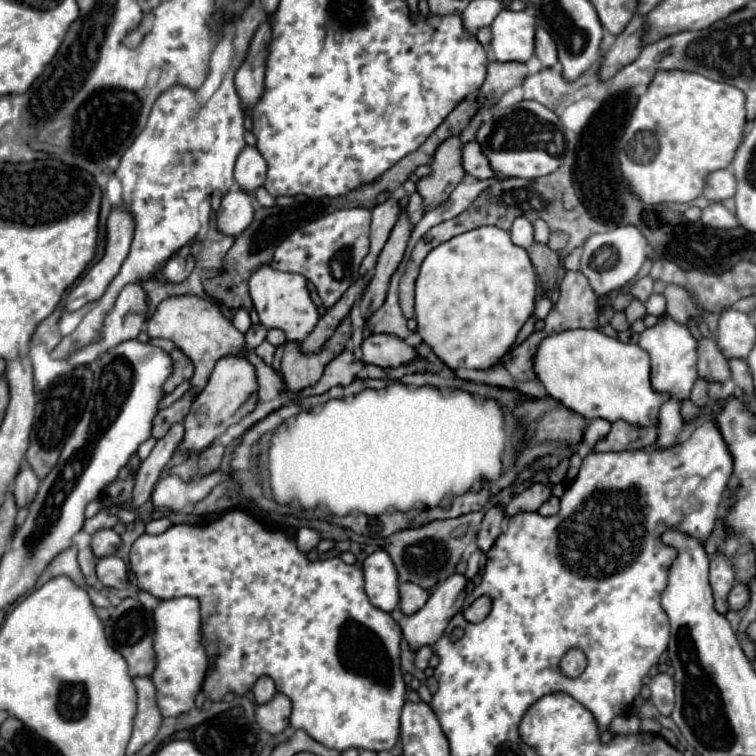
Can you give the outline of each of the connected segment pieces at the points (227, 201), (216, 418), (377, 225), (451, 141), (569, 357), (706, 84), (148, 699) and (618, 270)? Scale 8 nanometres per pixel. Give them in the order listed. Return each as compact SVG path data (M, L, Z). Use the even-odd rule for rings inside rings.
M231 188L223 196L221 206L217 210L217 228L223 234L239 236L251 224L253 214L255 214L253 196L247 194L245 190Z
M225 356L221 358L215 368L213 374L207 382L207 386L199 392L199 396L195 398L191 412L185 418L185 438L177 448L177 456L187 456L187 454L199 454L203 448L207 448L215 438L219 438L221 434L227 432L229 426L241 422L247 414L251 414L259 402L257 398L257 376L255 376L255 368L251 366L251 362L243 356Z
M389 198L383 204L373 208L373 224L371 224L371 236L369 236L371 244L369 244L369 254L365 256L361 270L359 270L361 278L367 276L375 268L377 256L379 256L381 248L385 246L385 242L391 234L391 228L397 222L397 216L399 216L399 200L395 200L395 198Z
M459 136L447 138L435 152L431 164L431 176L421 178L417 182L417 192L423 196L427 210L443 204L453 192L453 188L465 176L461 150L463 150L463 142L459 140Z
M576 329L547 336L535 354L535 372L547 392L585 418L657 426L659 408L671 398L655 392L649 382L649 354L637 344L625 344L599 329Z
M659 70L617 140L621 174L645 204L691 202L701 196L707 174L731 164L743 126L745 94L739 88L695 72Z
M149 676L135 678L137 686L137 716L135 716L135 728L131 742L127 746L127 754L135 754L141 750L151 738L155 738L163 716L159 714L159 706L155 702L155 684Z
M617 226L615 230L611 232L605 232L605 234L595 234L589 242L585 242L585 252L583 252L583 258L581 258L581 272L589 278L589 284L591 288L599 294L599 296L605 296L607 292L611 290L619 290L623 288L625 284L629 284L631 280L635 280L639 268L643 266L647 254L645 254L645 248L647 248L647 240L643 238L643 234L635 228L635 226ZM601 246L611 246L615 252L617 252L617 264L609 270L593 270L591 268L591 256L593 252L597 252Z

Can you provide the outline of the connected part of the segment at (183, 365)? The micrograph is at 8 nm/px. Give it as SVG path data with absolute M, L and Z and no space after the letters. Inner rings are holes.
M175 348L175 350L171 352L171 356L173 356L173 360L175 360L175 372L173 372L173 376L167 380L167 384L165 384L165 392L167 392L167 394L173 392L173 388L179 386L183 380L187 380L187 378L193 376L193 364L191 364L191 360L189 360L185 354L181 354L179 348Z

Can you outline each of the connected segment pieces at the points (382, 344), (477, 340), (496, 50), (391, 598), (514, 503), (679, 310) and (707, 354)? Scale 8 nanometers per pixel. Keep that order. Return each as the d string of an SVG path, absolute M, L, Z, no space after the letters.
M371 334L361 344L363 362L365 364L377 364L381 368L387 366L403 366L411 362L411 358L417 358L413 346L409 346L405 340L395 338L393 334Z
M481 226L479 230L459 234L451 238L451 242L443 242L431 250L421 264L421 272L415 282L417 334L451 370L461 366L477 370L491 368L507 354L521 326L529 320L537 294L535 282L535 270L527 250L515 246L509 232L499 230L497 226Z
M501 10L491 24L491 34L489 50L497 62L527 62L535 52L535 18L525 10Z
M377 550L363 562L365 592L373 606L391 612L399 604L397 570L385 550Z
M533 484L533 486L529 486L521 494L517 494L511 500L511 504L507 504L505 514L507 516L515 516L517 512L539 510L539 506L551 496L551 488L553 488L553 484Z
M667 284L665 292L663 292L665 300L667 300L667 316L671 316L673 320L685 324L687 320L695 320L699 322L699 314L695 312L695 306L693 306L693 300L689 296L689 292L681 286L675 286L675 284Z
M703 336L699 340L699 376L717 382L725 382L731 378L727 358L721 354L713 338Z

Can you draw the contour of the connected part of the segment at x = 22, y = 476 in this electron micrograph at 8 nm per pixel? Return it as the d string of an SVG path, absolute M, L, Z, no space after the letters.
M23 468L17 478L15 478L15 484L11 488L11 494L15 498L15 504L19 508L27 508L35 494L37 494L37 488L39 488L39 478L35 476L35 472L31 468Z

